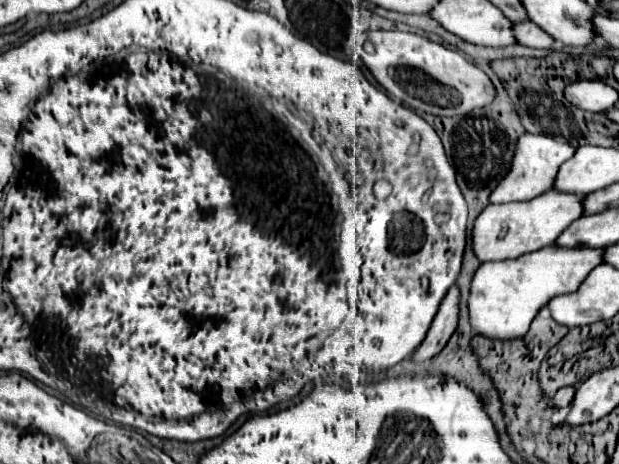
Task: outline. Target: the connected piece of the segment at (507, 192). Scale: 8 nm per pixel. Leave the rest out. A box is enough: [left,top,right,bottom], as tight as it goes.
[489,133,575,203]

